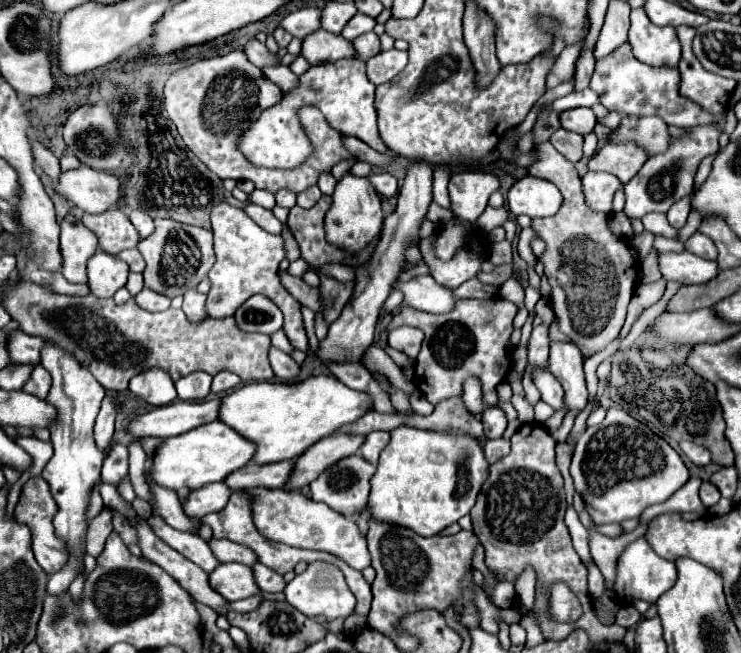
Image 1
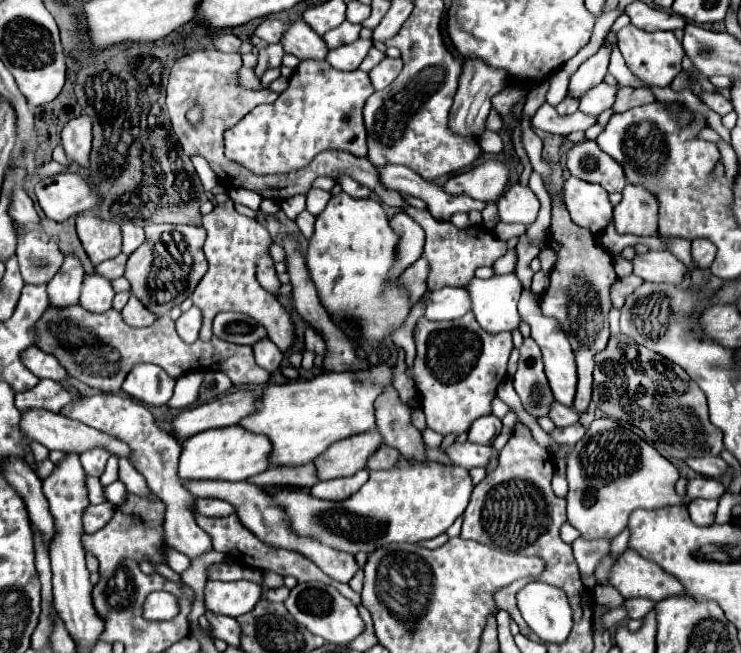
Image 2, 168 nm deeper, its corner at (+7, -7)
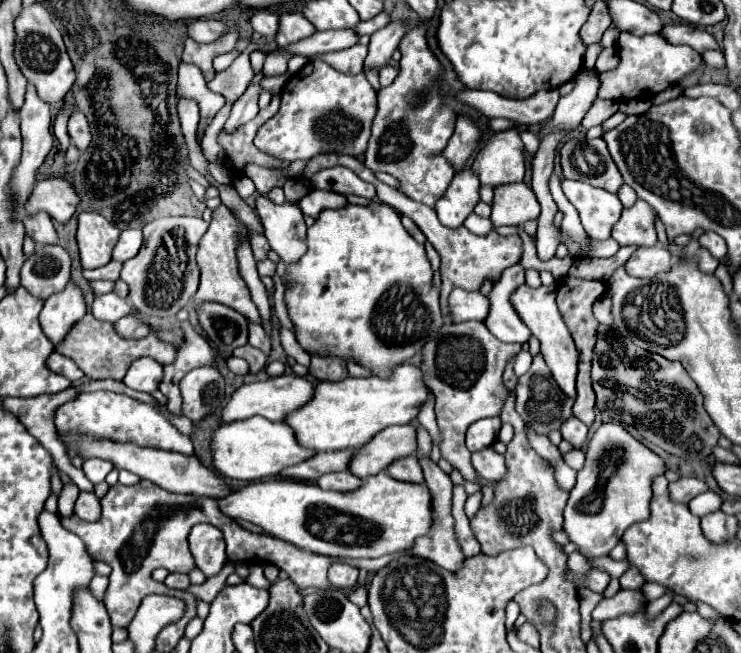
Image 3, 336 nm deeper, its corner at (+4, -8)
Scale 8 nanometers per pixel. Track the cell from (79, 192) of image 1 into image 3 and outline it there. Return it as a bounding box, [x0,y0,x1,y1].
[26,178,80,224]

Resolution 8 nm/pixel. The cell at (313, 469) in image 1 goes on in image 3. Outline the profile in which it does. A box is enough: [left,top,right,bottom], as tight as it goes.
[348,424,416,478]

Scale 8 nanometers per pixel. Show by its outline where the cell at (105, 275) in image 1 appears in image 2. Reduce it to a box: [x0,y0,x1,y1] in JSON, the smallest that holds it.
[81,273,115,313]

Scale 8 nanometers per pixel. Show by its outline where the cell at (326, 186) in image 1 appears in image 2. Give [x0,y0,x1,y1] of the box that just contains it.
[307,189,331,215]

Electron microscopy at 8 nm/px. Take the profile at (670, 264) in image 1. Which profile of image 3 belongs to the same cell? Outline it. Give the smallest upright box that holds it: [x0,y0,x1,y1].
[626,248,672,278]

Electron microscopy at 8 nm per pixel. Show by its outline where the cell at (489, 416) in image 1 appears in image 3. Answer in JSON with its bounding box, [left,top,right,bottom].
[466,418,500,452]

